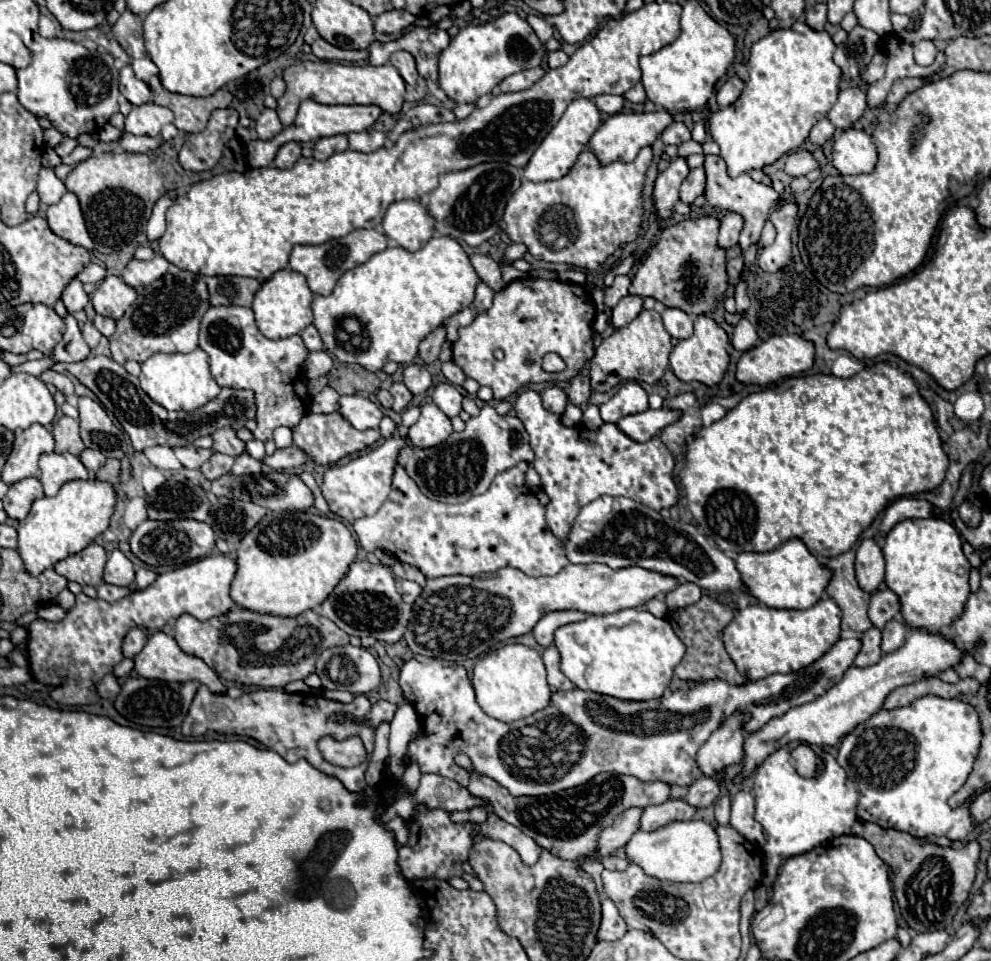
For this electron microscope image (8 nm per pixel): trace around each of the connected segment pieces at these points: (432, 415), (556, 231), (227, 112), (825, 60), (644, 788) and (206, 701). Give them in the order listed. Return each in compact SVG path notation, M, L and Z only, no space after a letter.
M426 403L420 407L420 417L410 427L408 437L414 447L428 449L444 443L450 437L450 433L452 433L450 419L434 403Z
M644 147L640 155L632 163L610 163L600 167L596 157L590 151L582 151L574 167L568 175L556 181L546 183L532 183L524 181L520 189L510 197L504 221L506 233L514 243L524 243L534 259L544 259L552 263L568 263L588 271L596 271L620 245L630 243L638 237L642 227L642 189L644 177L652 163L652 149Z
M225 108L212 111L208 127L200 133L188 133L180 151L180 163L190 171L212 169L222 157L226 141L236 135L239 114L236 109Z
M798 21L796 25L790 29L776 29L752 45L750 59L748 59L750 79L742 95L736 99L736 103L716 111L708 121L710 135L720 145L720 157L726 161L728 175L732 177L738 177L740 173L748 173L750 169L762 169L766 165L772 165L784 153L798 149L806 141L814 123L822 119L838 99L842 71L832 59L836 45L830 33L814 31L802 21Z
M472 771L472 779L468 791L476 797L488 799L492 803L494 813L504 819L506 823L518 827L530 839L534 839L542 849L556 851L562 859L576 859L580 861L582 869L590 873L598 885L600 895L602 891L602 863L596 859L598 851L598 835L604 827L612 825L614 817L624 813L630 807L648 807L660 805L670 797L670 783L664 781L640 781L632 775L620 773L598 773L588 783L560 791L558 795L550 797L512 797L504 787L500 787L494 779L484 775L476 775Z
M200 685L198 693L190 705L190 711L182 723L182 735L184 737L200 737L208 729L226 733L226 735L248 735L248 737L260 741L262 745L266 745L268 749L276 751L290 763L304 757L306 761L310 761L316 769L324 771L326 775L338 777L348 791L362 791L362 789L366 789L364 771L366 771L368 763L362 763L356 767L332 765L320 755L320 751L316 747L316 739L320 739L320 735L336 735L336 739L346 739L348 735L360 735L364 741L364 747L368 749L371 757L372 751L374 751L374 729L364 723L366 715L370 713L370 707L372 707L372 703L368 701L366 695L356 695L354 701L346 703L346 705L338 703L338 701L330 701L322 695L286 693L284 689L256 689L256 691L242 693L238 699L230 699L228 695L210 693L208 687Z

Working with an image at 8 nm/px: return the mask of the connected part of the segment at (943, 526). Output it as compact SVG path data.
M942 517L906 519L888 531L882 551L886 557L886 585L900 597L902 617L908 627L924 627L930 633L938 633L960 617L970 595L970 563L962 553L956 527Z

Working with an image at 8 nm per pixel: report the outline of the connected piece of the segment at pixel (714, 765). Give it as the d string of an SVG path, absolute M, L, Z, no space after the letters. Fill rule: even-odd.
M740 711L726 717L726 721L710 735L710 739L698 751L698 763L704 775L716 777L714 771L722 771L728 765L740 763L744 759L744 737Z

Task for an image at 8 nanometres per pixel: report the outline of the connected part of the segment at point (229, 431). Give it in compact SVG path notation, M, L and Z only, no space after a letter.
M222 427L222 429L214 431L212 439L214 439L214 445L212 445L214 451L228 453L232 457L238 457L240 453L244 453L244 443L236 437L234 427Z

